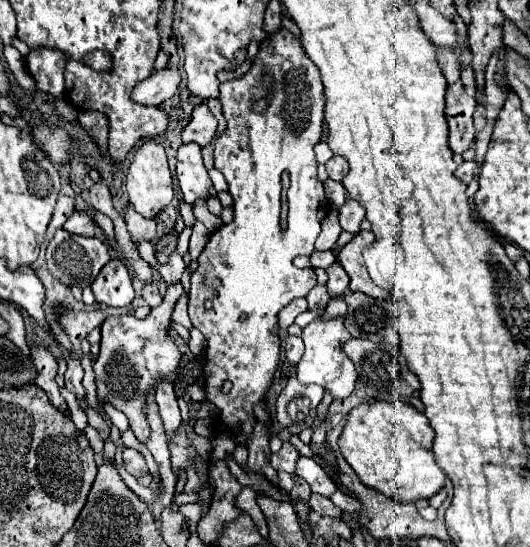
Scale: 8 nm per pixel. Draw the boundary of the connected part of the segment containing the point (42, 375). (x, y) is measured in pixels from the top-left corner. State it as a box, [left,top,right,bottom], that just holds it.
[32,346,70,416]

